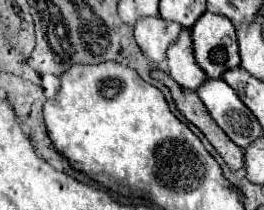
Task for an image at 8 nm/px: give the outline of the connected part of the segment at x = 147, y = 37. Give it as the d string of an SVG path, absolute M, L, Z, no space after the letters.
M160 17L138 21L138 25L134 27L134 37L138 47L158 67L164 65L166 49L178 41L180 33L182 33L182 25L174 21L162 21Z

